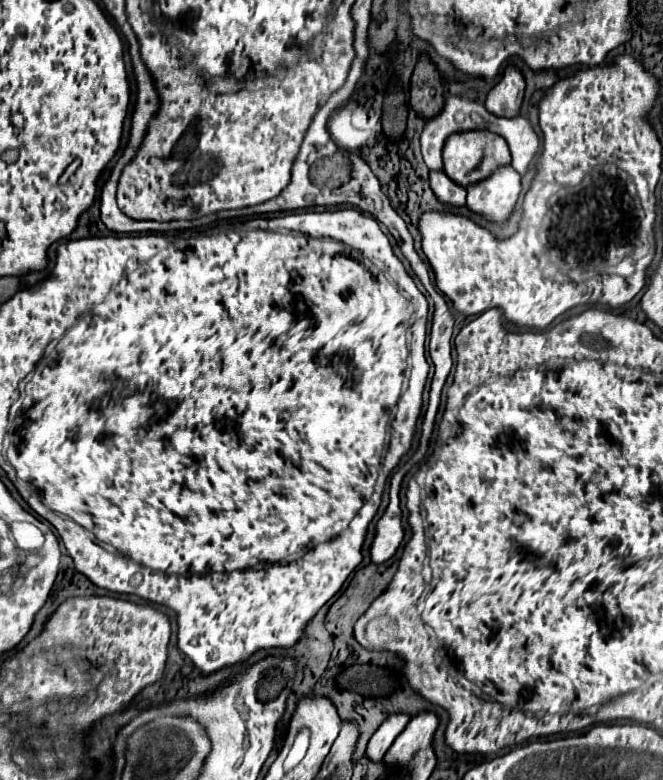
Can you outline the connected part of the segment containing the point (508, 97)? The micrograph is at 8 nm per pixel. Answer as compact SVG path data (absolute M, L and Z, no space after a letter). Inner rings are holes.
M509 66L501 78L501 82L487 94L485 108L491 114L503 118L515 118L521 112L525 92L525 80L515 66Z

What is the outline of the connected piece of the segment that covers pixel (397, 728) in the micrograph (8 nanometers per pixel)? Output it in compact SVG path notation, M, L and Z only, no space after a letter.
M393 714L393 716L389 716L381 724L381 728L371 736L371 740L367 744L367 758L371 762L381 762L385 752L395 742L397 734L401 734L401 730L407 726L407 722L409 722L407 714Z

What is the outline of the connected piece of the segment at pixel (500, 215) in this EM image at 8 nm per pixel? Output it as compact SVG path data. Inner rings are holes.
M511 166L495 170L489 178L467 188L467 206L489 222L505 224L515 212L521 178Z

